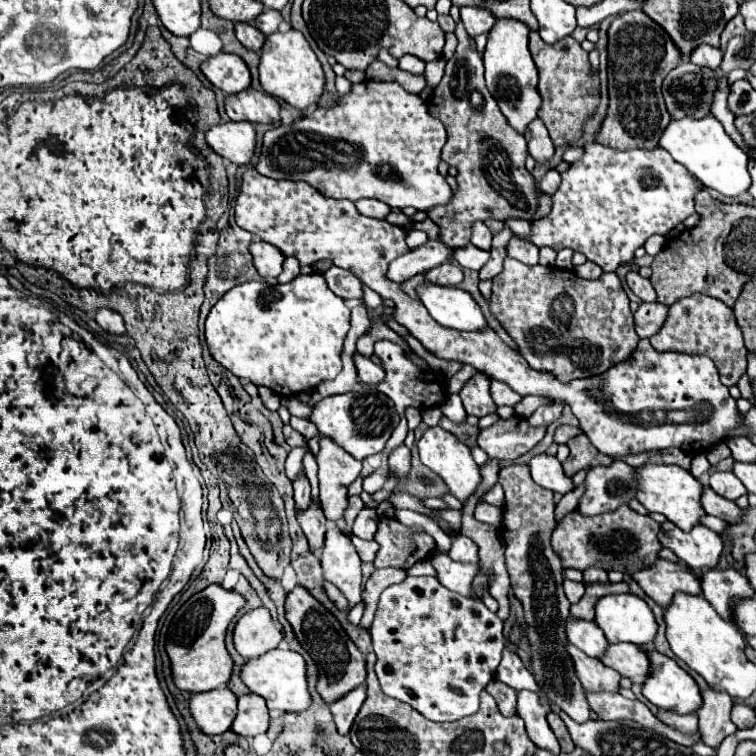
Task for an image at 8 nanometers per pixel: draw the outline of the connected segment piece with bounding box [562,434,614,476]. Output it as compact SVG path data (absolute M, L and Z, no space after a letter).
M584 434L570 440L568 448L570 448L570 456L562 462L566 476L574 476L576 472L592 466L610 466L614 462L610 456L598 452Z

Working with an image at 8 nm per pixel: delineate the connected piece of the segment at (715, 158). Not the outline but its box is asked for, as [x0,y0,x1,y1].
[660,114,750,196]

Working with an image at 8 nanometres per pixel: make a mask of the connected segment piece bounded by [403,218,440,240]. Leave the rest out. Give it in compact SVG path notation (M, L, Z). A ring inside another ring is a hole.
M427 218L422 222L416 222L411 225L410 224L405 225L403 227L408 231L411 231L413 229L424 231L428 235L428 238L431 240L437 240L438 232L440 231L438 226L436 226L436 224L434 224L434 222L430 220L430 218Z

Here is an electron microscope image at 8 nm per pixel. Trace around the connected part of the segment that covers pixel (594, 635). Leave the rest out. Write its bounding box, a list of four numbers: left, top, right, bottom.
[566,616,608,658]

